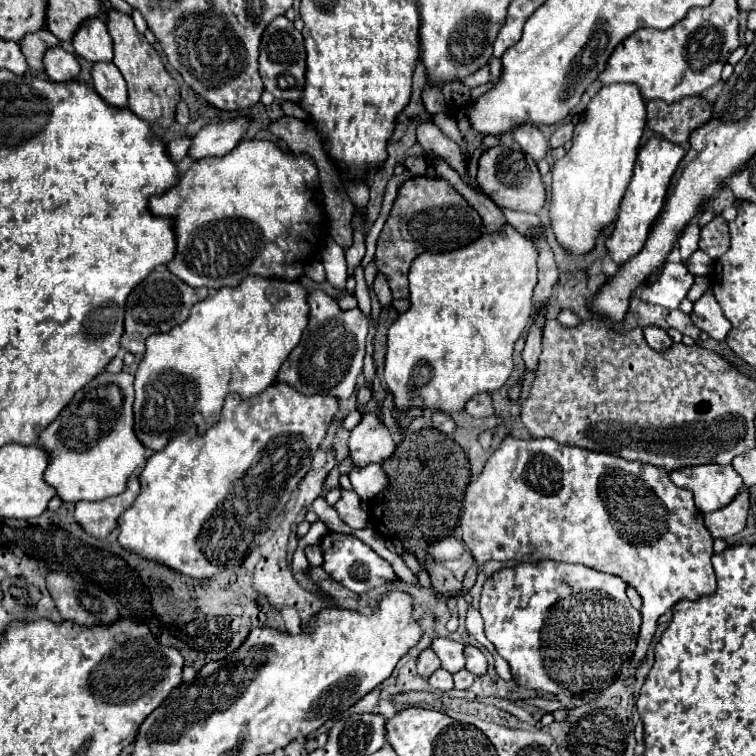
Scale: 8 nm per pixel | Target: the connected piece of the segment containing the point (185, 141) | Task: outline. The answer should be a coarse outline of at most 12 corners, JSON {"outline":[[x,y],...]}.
{"outline":[[192,136],[168,144],[168,154],[178,164],[188,156]]}

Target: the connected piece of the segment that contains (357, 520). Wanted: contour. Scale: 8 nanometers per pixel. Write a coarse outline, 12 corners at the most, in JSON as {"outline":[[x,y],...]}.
{"outline":[[342,488],[334,508],[348,526],[366,528],[362,512],[354,490]]}

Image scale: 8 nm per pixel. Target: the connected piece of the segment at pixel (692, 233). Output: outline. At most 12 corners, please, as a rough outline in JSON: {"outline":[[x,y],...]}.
{"outline":[[690,224],[678,240],[682,264],[698,250],[698,224]]}

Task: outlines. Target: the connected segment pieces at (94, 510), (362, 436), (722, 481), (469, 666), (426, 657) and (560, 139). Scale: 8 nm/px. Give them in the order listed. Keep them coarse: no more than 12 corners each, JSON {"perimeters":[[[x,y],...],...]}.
{"perimeters":[[[132,476],[120,496],[78,502],[74,518],[88,534],[106,538],[140,492]],[[366,412],[348,446],[354,466],[384,462],[396,450],[390,428]],[[732,466],[672,470],[704,514],[730,504],[742,488]],[[466,646],[466,670],[486,674],[488,662],[478,648]],[[432,648],[418,656],[418,674],[430,678],[440,668],[440,658]],[[562,124],[550,138],[552,148],[572,138],[572,124]]]}

